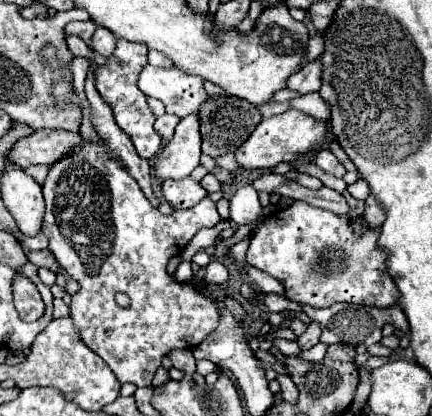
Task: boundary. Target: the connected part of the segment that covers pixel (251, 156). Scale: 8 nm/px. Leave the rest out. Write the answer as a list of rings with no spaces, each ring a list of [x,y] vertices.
[[[290,109],[282,115],[274,115],[270,119],[262,119],[260,125],[254,129],[254,133],[248,137],[246,143],[242,143],[236,151],[236,161],[242,169],[262,169],[262,167],[276,167],[278,163],[294,163],[300,155],[320,149],[324,143],[326,125],[318,123],[310,115]]]

